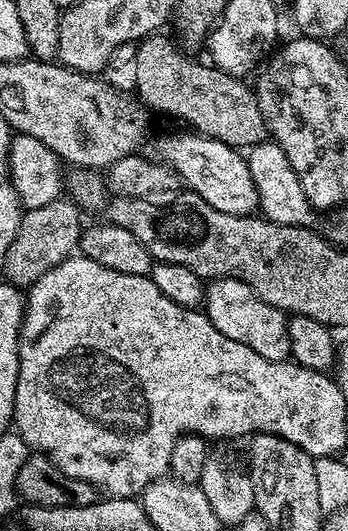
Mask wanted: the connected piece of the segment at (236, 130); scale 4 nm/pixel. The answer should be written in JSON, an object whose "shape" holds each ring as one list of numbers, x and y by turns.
{"shape":[[155,32,140,39,130,67,136,81,135,93,147,106,153,106,207,138,222,140,222,144,249,148,265,137,264,118,260,115,256,91,243,77,217,70,211,64,203,66,188,54,183,54,164,32]]}

